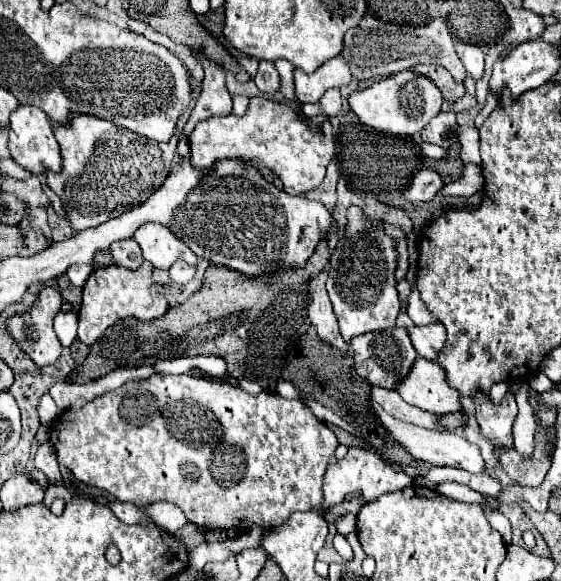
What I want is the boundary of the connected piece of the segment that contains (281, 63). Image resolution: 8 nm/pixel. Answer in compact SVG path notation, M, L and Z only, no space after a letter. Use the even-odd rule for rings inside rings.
M279 58L273 62L279 76L281 76L281 94L291 100L293 98L293 64L285 58Z

